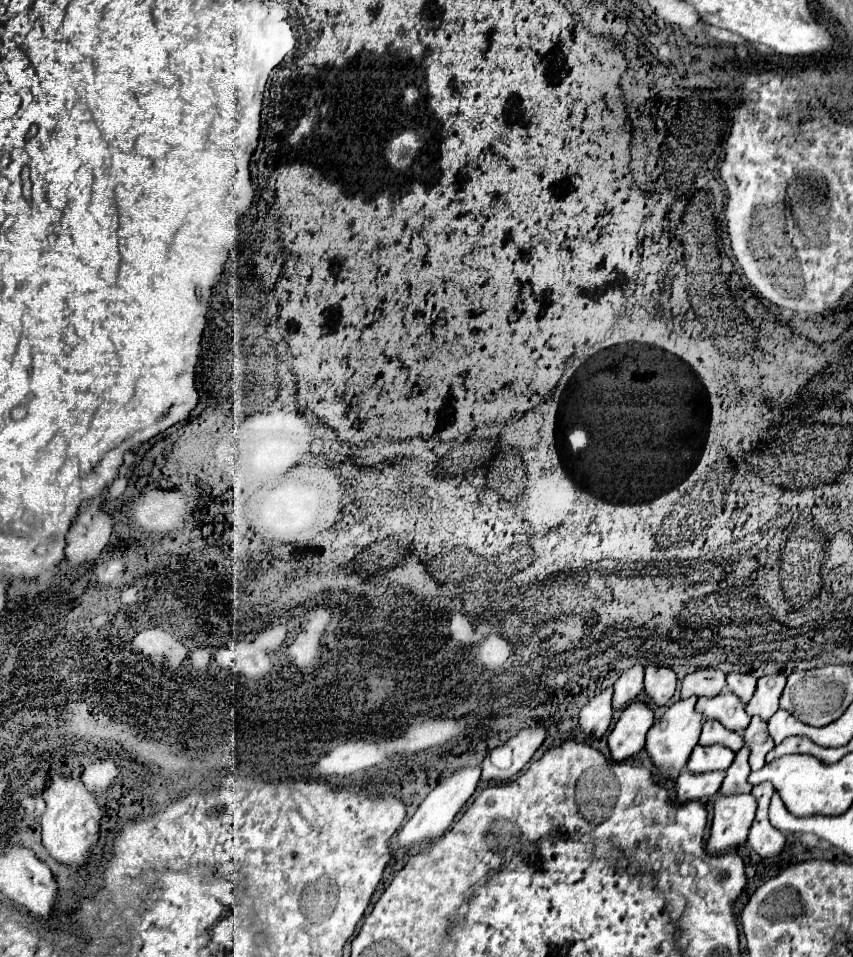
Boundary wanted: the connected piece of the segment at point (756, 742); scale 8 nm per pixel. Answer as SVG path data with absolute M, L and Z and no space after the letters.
M752 718L750 726L744 732L744 740L750 746L750 768L752 770L760 770L766 762L766 754L774 748L774 740L768 734L768 724L766 720L760 718Z

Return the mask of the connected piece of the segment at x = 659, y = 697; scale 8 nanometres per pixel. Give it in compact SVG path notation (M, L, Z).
M646 666L644 694L652 704L664 706L676 690L676 674L666 666Z

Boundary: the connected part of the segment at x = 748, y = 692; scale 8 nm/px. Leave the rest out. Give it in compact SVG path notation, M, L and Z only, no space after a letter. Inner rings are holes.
M732 672L732 674L728 674L728 688L746 704L756 690L756 678L752 674Z

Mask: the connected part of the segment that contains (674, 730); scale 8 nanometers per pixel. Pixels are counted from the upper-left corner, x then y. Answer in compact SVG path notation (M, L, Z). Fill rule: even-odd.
M690 696L686 700L678 700L648 730L648 738L646 738L646 750L648 750L648 754L654 760L654 764L664 774L670 774L672 778L676 778L680 774L680 770L688 762L688 758L690 758L694 746L698 744L698 738L700 738L700 730L702 730L704 716L700 712L696 712L696 700L698 700L696 696Z

